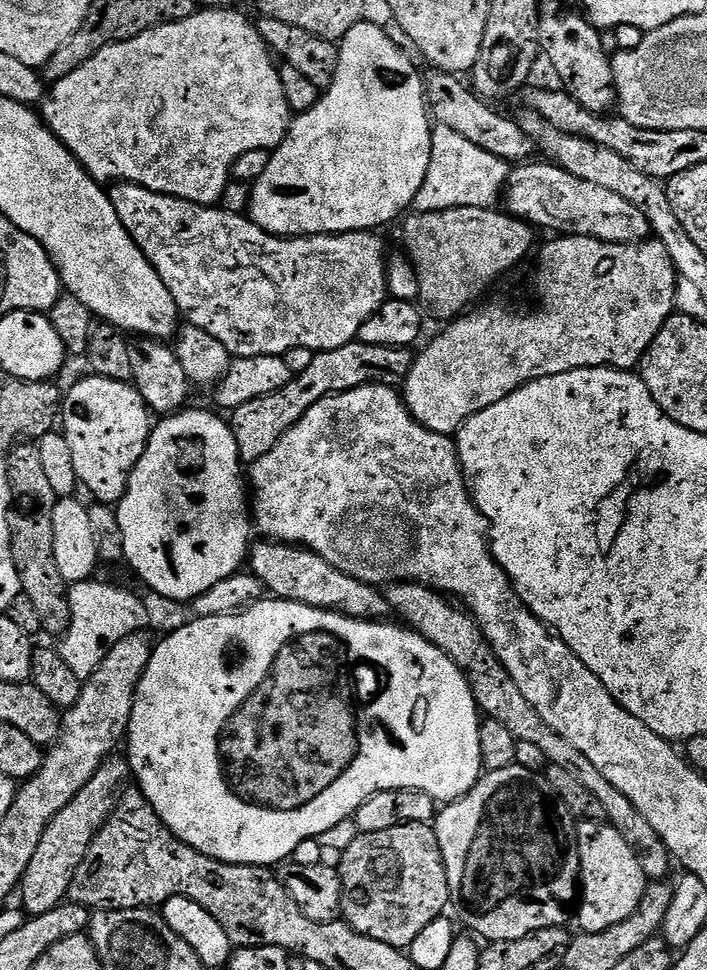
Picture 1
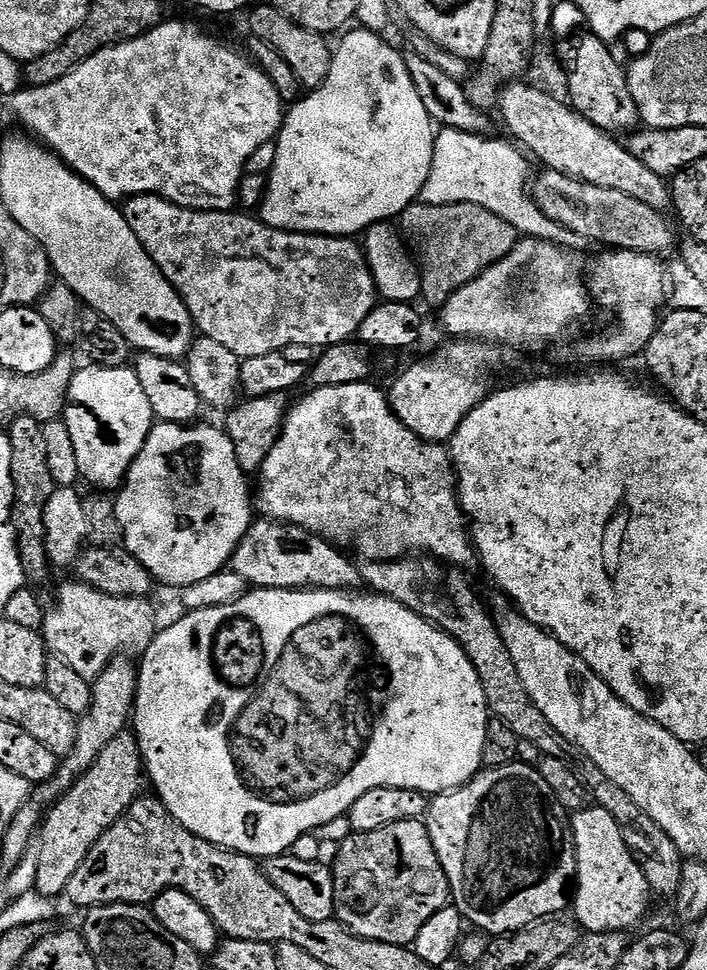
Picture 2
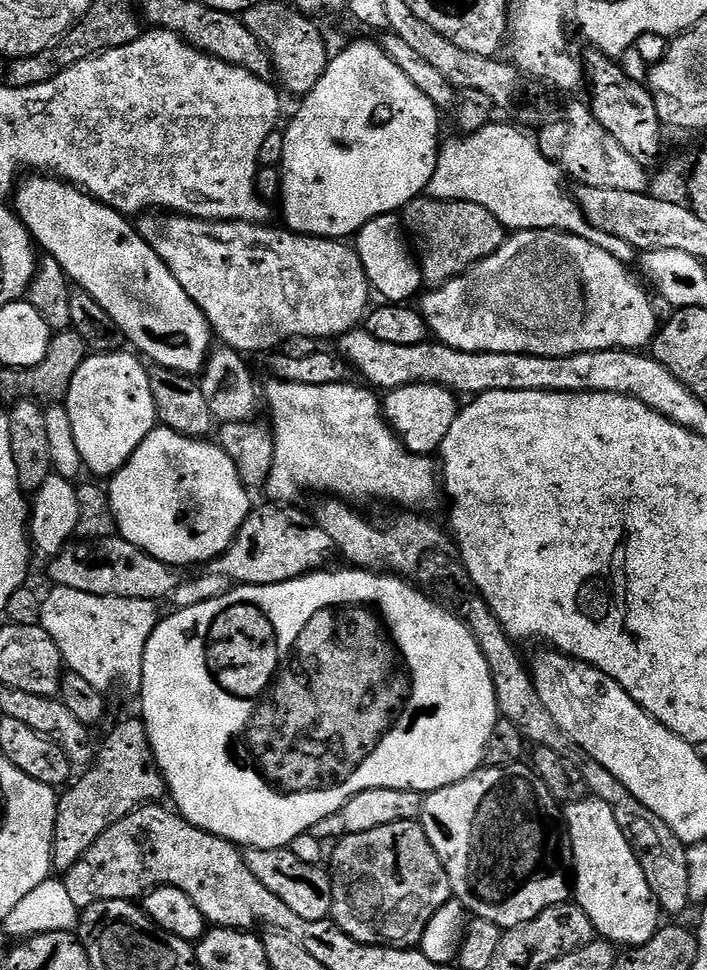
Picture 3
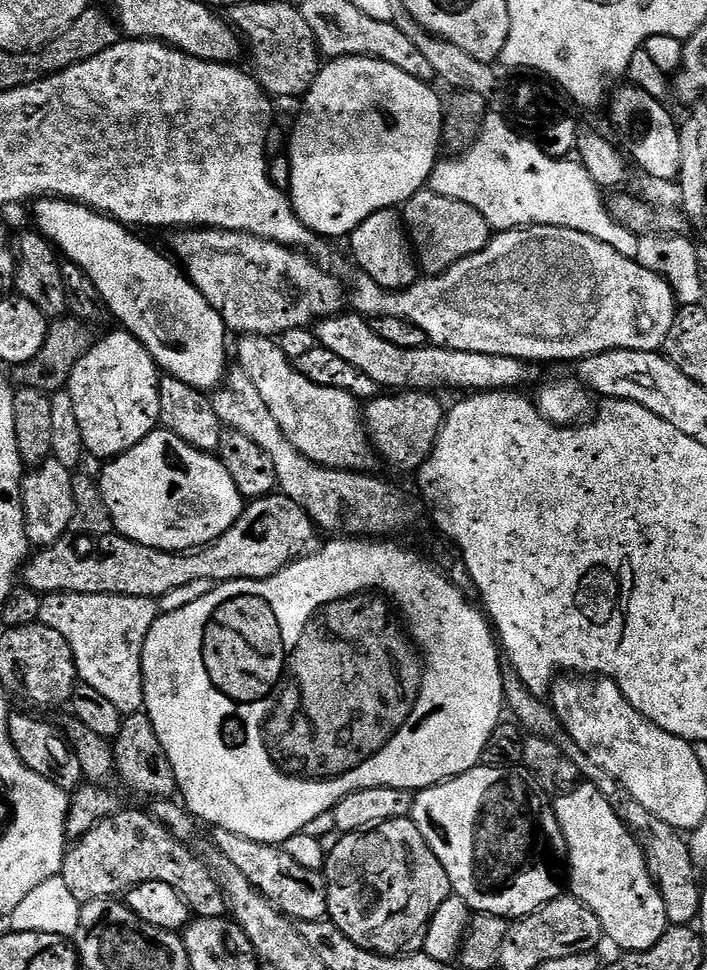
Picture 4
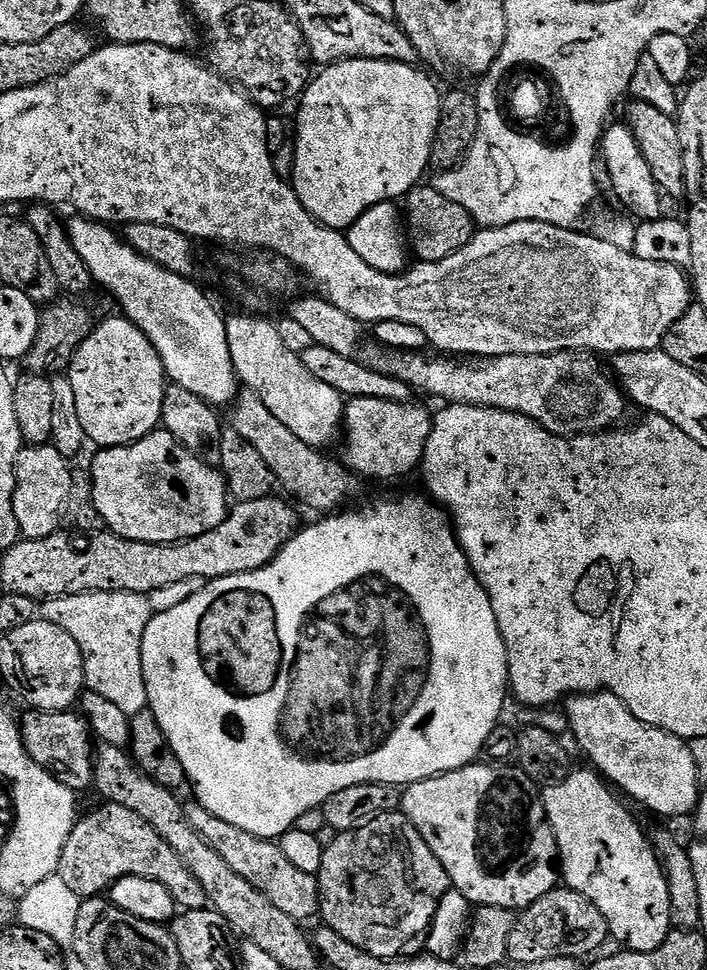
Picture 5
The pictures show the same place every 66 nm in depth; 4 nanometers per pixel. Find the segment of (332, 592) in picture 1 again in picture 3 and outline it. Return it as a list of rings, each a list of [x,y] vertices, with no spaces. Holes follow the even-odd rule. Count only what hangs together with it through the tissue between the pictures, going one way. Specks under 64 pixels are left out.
[[[264,502],[261,508],[260,505],[253,507],[234,542],[230,542],[228,549],[214,561],[214,570],[233,585],[258,586],[281,584],[307,576],[309,572],[321,571],[327,565],[324,563],[334,556],[334,549],[330,534],[313,524],[313,517],[299,512],[296,506]]]

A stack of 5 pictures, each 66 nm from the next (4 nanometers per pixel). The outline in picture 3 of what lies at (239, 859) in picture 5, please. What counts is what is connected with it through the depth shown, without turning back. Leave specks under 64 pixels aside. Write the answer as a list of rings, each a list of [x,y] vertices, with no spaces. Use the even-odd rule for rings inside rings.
[[[291,847],[287,848],[253,848],[244,852],[244,860],[250,866],[250,874],[275,894],[282,898],[294,914],[299,914],[310,922],[326,920],[332,914],[332,877],[327,871],[323,872],[320,864],[302,862],[292,853]]]

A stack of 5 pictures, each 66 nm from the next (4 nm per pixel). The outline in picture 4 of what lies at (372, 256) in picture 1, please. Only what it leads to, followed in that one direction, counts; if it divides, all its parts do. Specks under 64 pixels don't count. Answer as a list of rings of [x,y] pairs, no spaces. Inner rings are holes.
[[[185,228],[173,236],[176,237],[172,240],[171,255],[186,269],[189,282],[199,290],[202,298],[214,306],[229,333],[278,338],[286,330],[307,328],[345,311],[345,285],[343,288],[330,273],[323,272],[316,265],[319,263],[313,257],[299,250],[263,240],[249,232],[231,232],[221,228]]]

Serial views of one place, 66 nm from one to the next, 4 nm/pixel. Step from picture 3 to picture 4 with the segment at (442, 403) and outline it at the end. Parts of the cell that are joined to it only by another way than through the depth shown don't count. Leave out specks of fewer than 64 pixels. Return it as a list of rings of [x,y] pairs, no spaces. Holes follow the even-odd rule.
[[[404,390],[399,394],[381,394],[367,401],[362,419],[367,427],[375,451],[392,468],[415,473],[434,450],[434,442],[444,424],[445,405],[435,400],[428,390]]]

